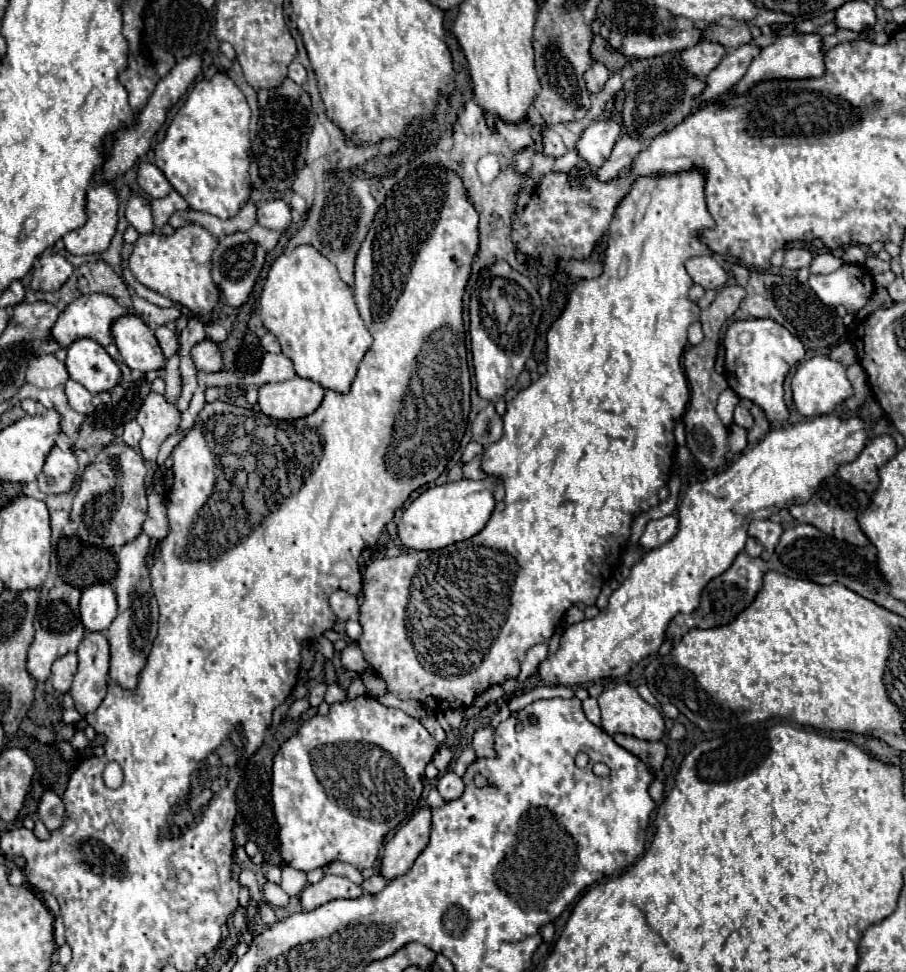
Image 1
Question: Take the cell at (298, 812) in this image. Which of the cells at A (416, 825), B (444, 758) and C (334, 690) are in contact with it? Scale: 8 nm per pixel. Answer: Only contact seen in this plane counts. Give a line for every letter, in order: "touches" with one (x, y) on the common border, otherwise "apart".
A: touches (405, 820)
B: touches (435, 752)
C: touches (338, 702)

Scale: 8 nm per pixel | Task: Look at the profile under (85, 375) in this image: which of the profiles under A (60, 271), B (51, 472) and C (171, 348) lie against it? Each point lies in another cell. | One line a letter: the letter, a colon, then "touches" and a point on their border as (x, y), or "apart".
A: apart
B: apart
C: apart

